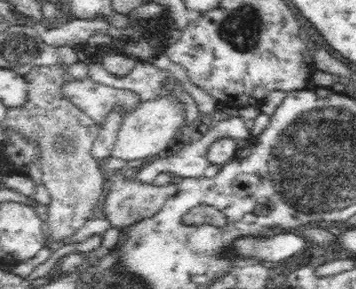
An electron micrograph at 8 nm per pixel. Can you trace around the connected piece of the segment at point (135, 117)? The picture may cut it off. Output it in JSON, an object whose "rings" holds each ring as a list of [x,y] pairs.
{"rings":[[[161,95],[140,101],[139,106],[122,120],[111,155],[126,161],[138,158],[149,161],[174,142],[175,134],[184,122],[185,107],[173,95]]]}

